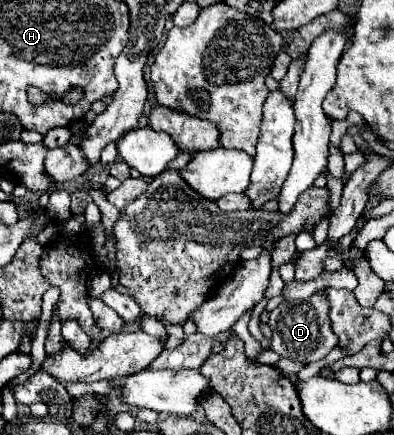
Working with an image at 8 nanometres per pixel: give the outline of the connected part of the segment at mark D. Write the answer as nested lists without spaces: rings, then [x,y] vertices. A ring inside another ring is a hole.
[[[322,292],[312,294],[308,300],[296,300],[296,302],[282,302],[276,306],[270,316],[268,316],[268,326],[272,330],[272,350],[278,352],[282,358],[292,358],[304,364],[324,360],[334,346],[338,344],[338,338],[334,336],[330,328],[330,318],[328,318],[328,304],[326,296]]]

